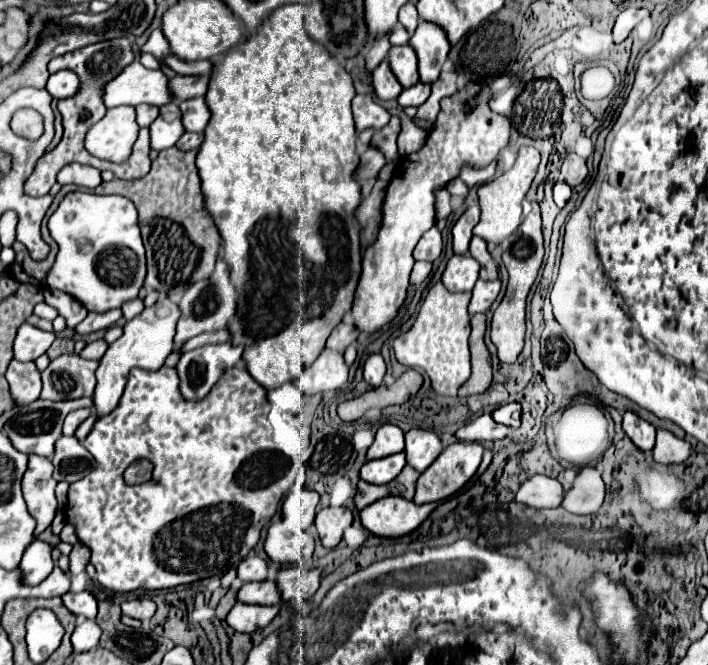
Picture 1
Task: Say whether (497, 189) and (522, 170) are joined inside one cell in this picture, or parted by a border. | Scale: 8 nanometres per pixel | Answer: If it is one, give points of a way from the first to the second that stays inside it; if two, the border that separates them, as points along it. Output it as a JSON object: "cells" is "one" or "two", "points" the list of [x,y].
{"cells":"one","points":[[515,189]]}

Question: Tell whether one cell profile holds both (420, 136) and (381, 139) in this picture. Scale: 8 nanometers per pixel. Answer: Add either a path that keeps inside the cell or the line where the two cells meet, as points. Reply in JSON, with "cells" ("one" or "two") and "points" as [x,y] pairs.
{"cells":"two","points":[[391,116],[399,116],[403,123],[403,128],[401,129],[400,135],[397,139],[399,157]]}

